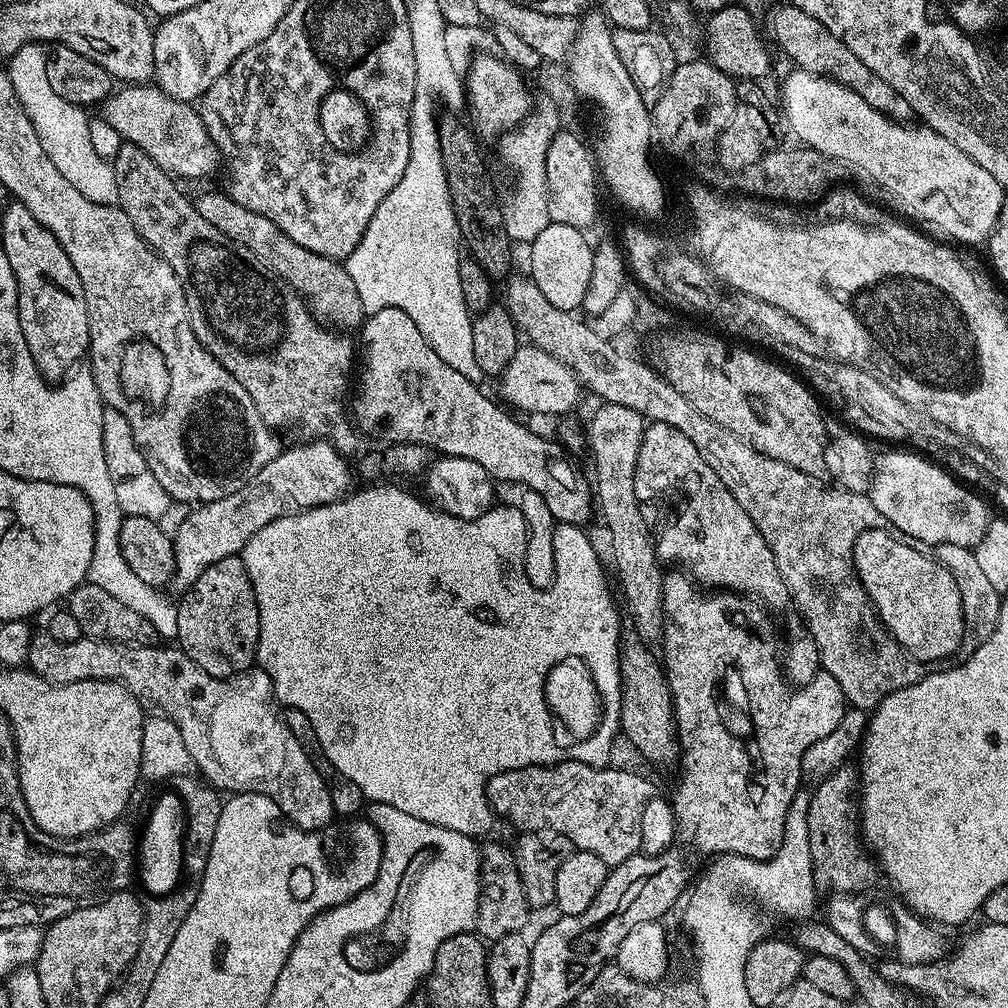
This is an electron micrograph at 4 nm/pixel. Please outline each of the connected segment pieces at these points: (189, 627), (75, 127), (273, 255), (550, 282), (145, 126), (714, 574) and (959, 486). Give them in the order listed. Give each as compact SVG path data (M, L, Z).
M239 555L214 562L195 580L178 600L178 634L180 651L206 670L208 676L223 678L246 672L256 664L256 647L260 641L258 602Z
M33 42L22 46L7 61L6 71L14 86L14 94L30 118L34 130L40 139L44 153L58 166L58 170L80 192L87 193L91 200L102 204L116 204L118 201L118 182L116 172L111 163L104 160L90 146L90 116L79 104L66 102L58 94L54 94L50 82L46 78L46 58L48 52L45 45Z
M223 191L204 192L195 197L194 203L198 214L202 214L210 226L222 230L222 234L235 244L245 244L274 275L282 277L299 296L304 297L309 309L325 325L336 330L356 330L363 325L366 313L362 298L358 298L354 278L350 278L347 267L341 261L314 254L314 250L306 250L306 246L298 246L298 242L278 230L270 218L262 218L262 214L254 214L254 210L238 206L238 202Z
M548 224L538 238L534 238L528 252L528 268L532 280L546 294L550 306L558 306L571 312L579 309L586 298L586 286L590 286L590 270L594 270L593 245L583 231L574 226Z
M124 86L121 89L121 92L120 89L113 91L102 108L102 119L118 130L121 141L138 146L161 170L181 181L212 176L216 167L221 167L220 151L191 103L170 98L155 86Z
M652 422L645 427L642 446L638 450L634 494L638 494L640 501L648 502L655 498L656 492L668 496L669 502L672 503L672 521L665 526L661 536L659 533L656 540L656 555L665 565L672 564L668 566L683 570L697 585L705 589L743 594L763 602L769 609L780 608L784 603L789 603L788 587L778 570L778 562L772 553L771 543L766 538L762 538L750 514L742 510L734 494L730 494L722 478L714 474L714 470L702 458L702 454L698 454L694 442L690 442L690 438L682 434L682 430L674 430L674 426Z
M912 450L884 452L875 457L870 499L881 521L889 520L901 537L917 545L953 544L975 549L990 521L988 508L952 472Z

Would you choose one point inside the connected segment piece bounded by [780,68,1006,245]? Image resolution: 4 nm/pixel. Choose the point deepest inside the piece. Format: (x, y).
(940, 187)

